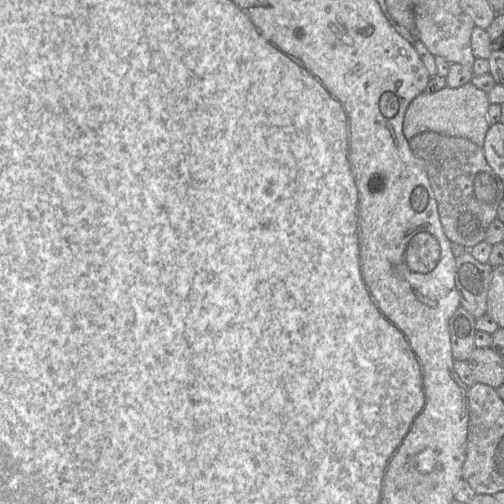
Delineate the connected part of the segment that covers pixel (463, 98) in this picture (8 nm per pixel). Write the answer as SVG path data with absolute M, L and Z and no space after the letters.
M471 82L457 87L444 87L434 93L422 92L408 105L404 116L403 134L407 140L415 135L433 131L445 136L466 138L483 147L487 131L488 108L490 102L488 93L478 89Z

